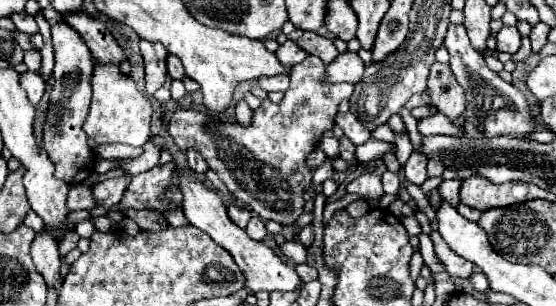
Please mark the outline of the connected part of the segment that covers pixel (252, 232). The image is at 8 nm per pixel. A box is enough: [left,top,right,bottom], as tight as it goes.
[246,217,266,241]

